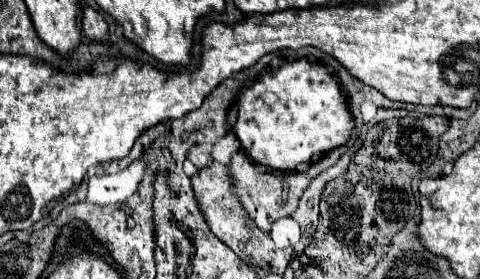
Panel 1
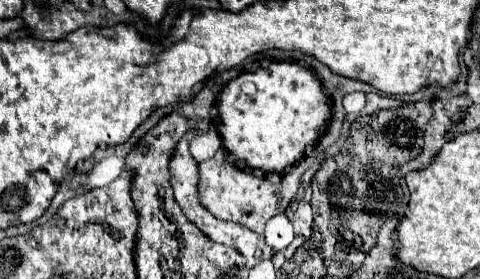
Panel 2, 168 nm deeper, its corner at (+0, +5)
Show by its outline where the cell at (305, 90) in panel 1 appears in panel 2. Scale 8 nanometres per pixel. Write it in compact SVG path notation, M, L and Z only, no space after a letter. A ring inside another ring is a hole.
M273 61L267 69L243 73L237 79L229 81L221 91L217 109L219 109L217 129L225 149L239 161L245 161L251 169L261 169L265 173L281 173L285 167L291 167L297 161L301 161L307 145L315 145L319 133L325 131L327 125L331 123L331 101L325 95L323 83L311 69L293 61ZM249 81L257 87L253 95L243 93L243 85Z

